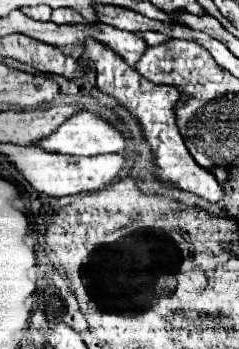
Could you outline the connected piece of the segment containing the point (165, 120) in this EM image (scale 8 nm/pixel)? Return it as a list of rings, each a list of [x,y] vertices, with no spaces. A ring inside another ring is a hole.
[[[85,40],[81,58],[85,62],[93,64],[95,74],[97,74],[97,88],[117,96],[139,118],[145,138],[147,138],[151,150],[155,152],[155,164],[159,166],[157,176],[167,182],[173,182],[175,186],[179,186],[183,190],[199,194],[199,196],[207,198],[209,202],[221,200],[223,190],[221,190],[219,182],[215,180],[215,176],[209,170],[205,170],[203,166],[199,166],[195,162],[195,158],[189,154],[189,150],[183,142],[183,136],[179,132],[177,116],[175,116],[175,108],[181,102],[179,88],[151,84],[145,76],[139,76],[139,72],[135,72],[135,68],[131,68],[119,54],[115,54],[105,44],[99,44],[97,40]]]

